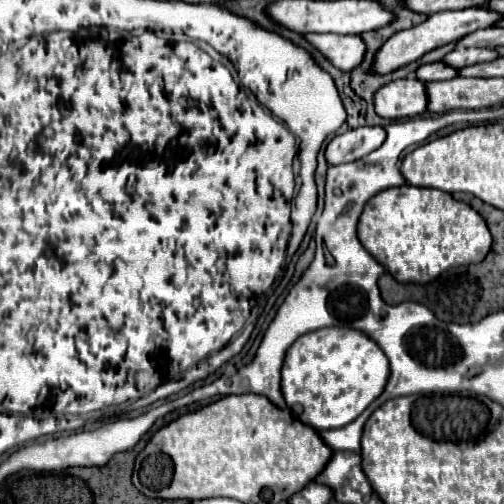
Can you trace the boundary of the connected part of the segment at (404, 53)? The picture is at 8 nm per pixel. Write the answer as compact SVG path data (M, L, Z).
M475 6L475 8L465 8L465 10L451 10L451 12L439 12L439 14L431 14L423 24L415 26L415 28L409 28L409 30L403 30L395 36L391 36L383 46L381 50L377 52L375 56L375 62L373 62L373 70L377 74L387 74L387 72L393 72L409 62L415 62L419 60L423 54L443 46L443 44L449 44L449 42L457 42L461 40L463 36L467 36L469 32L475 32L475 30L481 30L481 28L491 28L497 20L501 20L503 14L499 12L491 12L489 8L483 8L483 6Z

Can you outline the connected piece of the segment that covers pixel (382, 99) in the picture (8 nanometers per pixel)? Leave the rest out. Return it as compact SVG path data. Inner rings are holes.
M417 78L393 80L375 94L375 112L383 118L409 118L427 110L427 88Z

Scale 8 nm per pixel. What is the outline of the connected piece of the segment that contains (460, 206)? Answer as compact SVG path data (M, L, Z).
M399 186L373 196L357 226L357 236L365 250L397 282L427 284L453 266L477 264L491 250L491 232L485 220L451 194L431 188Z

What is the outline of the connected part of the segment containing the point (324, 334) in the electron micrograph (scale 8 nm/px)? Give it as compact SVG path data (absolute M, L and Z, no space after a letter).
M331 326L303 334L293 342L293 346L287 350L285 364L281 370L281 390L293 416L299 418L303 424L315 428L317 432L323 432L329 428L347 426L349 422L357 420L361 412L383 394L387 376L389 360L379 348L379 344L375 344L375 340L371 340L365 332L347 326Z

